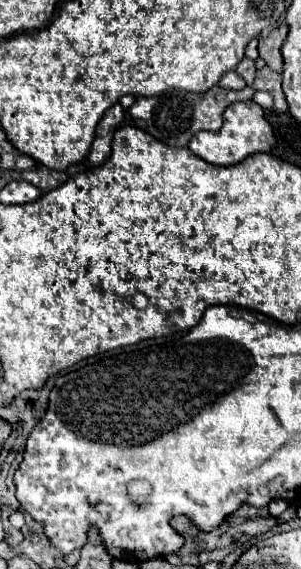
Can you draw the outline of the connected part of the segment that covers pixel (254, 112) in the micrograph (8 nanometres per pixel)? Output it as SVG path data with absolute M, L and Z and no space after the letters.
M242 101L242 103L232 103L230 107L226 107L224 125L218 131L200 131L198 135L194 135L188 147L198 157L202 157L204 161L212 165L234 165L252 153L270 153L274 143L276 139L274 139L270 123L264 117L262 107L258 107L252 101Z

